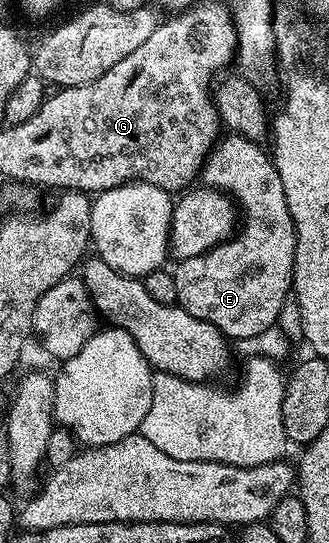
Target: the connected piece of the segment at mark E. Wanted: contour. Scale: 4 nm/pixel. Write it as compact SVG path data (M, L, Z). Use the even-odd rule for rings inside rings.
M233 132L225 133L213 146L212 153L204 162L202 182L205 187L223 191L235 203L240 217L238 229L228 241L218 243L205 254L177 261L172 270L176 301L181 308L198 320L206 320L206 324L214 324L214 328L221 330L229 340L256 336L277 325L292 289L296 229L286 204L286 192L282 192L282 176L278 176L278 168L273 164L269 151L262 147L259 141Z

